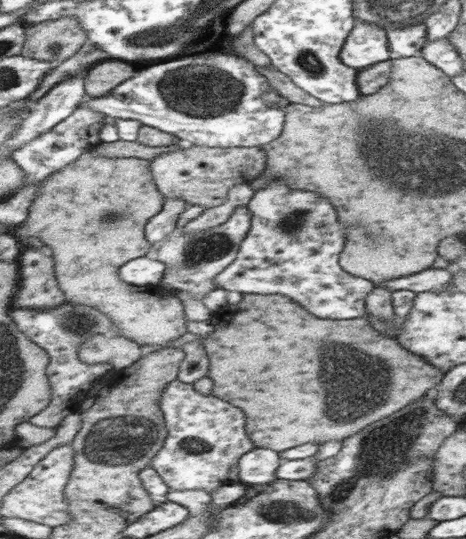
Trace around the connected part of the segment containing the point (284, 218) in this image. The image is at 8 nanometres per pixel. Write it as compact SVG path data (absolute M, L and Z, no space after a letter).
M274 180L256 191L248 207L253 215L252 229L241 242L232 265L217 275L218 288L241 294L288 295L296 303L302 303L302 307L310 307L310 311L314 311L314 315L322 319L343 320L366 316L366 298L375 285L372 280L348 275L338 265L338 255L344 253L342 247L346 241L346 229L336 221L334 205L326 197L312 191L300 193L298 189L290 188L286 180Z

